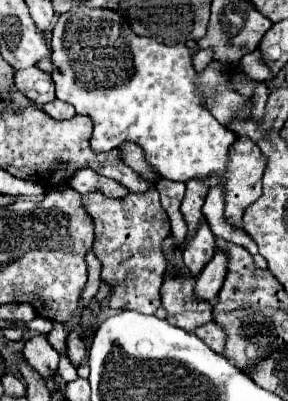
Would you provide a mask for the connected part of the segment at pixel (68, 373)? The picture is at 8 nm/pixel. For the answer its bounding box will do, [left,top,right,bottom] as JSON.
[58,352,78,382]

